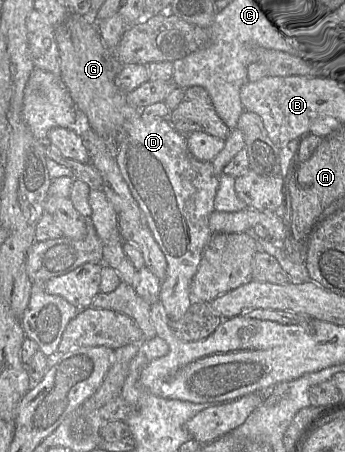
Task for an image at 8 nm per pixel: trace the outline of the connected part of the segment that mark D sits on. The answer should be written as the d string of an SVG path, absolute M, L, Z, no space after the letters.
M128 103L123 108L124 122L116 132L115 160L121 176L146 218L146 223L167 261L166 276L160 283L160 301L169 320L177 321L194 302L190 285L201 262L202 251L212 237L209 216L215 210L214 200L220 176L216 175L212 162L197 159L190 151L187 136L178 132L169 119L145 121L141 109Z

